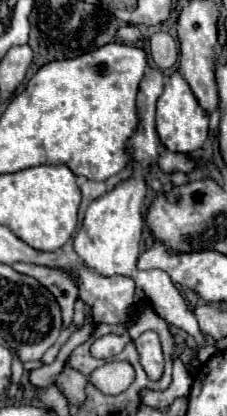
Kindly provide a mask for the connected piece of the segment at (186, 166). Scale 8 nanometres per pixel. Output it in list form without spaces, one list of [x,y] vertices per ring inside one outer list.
[[[162,148],[162,154],[158,158],[158,166],[164,170],[164,172],[190,172],[194,168],[194,162],[188,160],[184,154],[174,154],[174,152],[168,152],[166,148]]]

